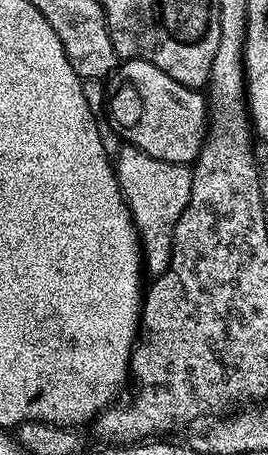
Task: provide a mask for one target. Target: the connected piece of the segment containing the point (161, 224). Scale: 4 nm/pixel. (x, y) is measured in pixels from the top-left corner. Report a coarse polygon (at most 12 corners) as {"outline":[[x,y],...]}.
{"outline":[[122,144],[118,186],[145,269],[170,267],[191,167]]}

